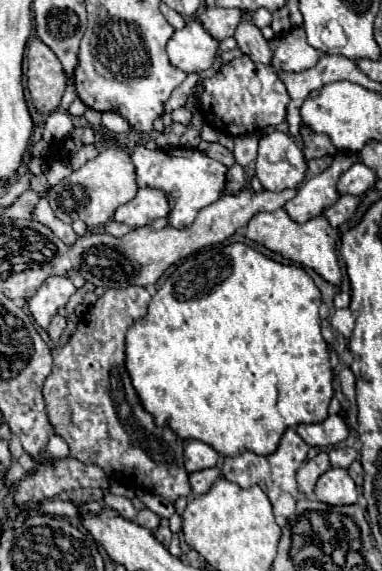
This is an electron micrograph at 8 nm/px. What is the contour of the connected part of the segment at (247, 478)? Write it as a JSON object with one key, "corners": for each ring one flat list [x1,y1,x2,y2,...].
{"corners":[[289,427,283,433,281,443,279,443,279,447,277,447,275,453,261,457,261,455,255,455,251,451,245,451,239,457,225,457,223,459,223,465,221,465,221,471,223,471,223,477,225,479,237,483,243,489,249,489,253,485,259,485,269,499,275,499,275,497,279,497,285,491,291,493,291,495,297,495,299,491,297,491,295,473,297,473,299,465,307,459,307,453,309,453,309,445,297,435,295,427]]}

